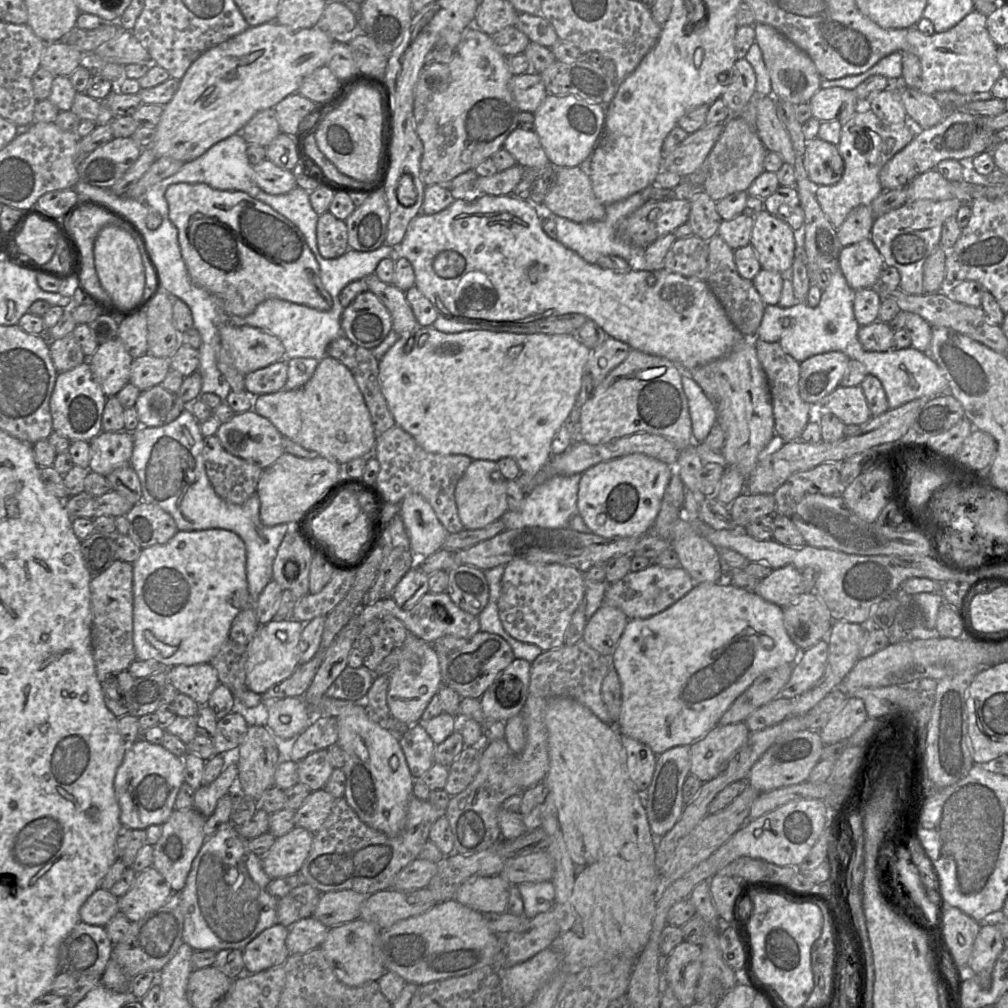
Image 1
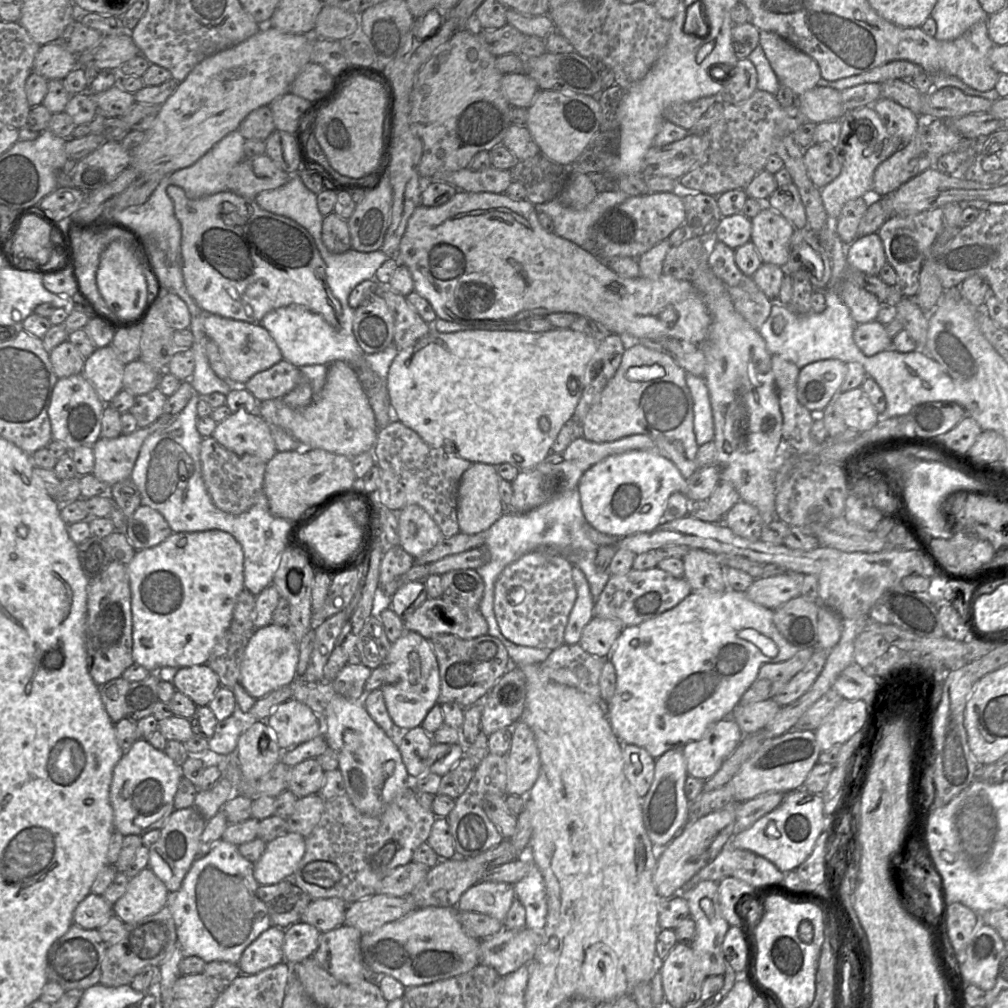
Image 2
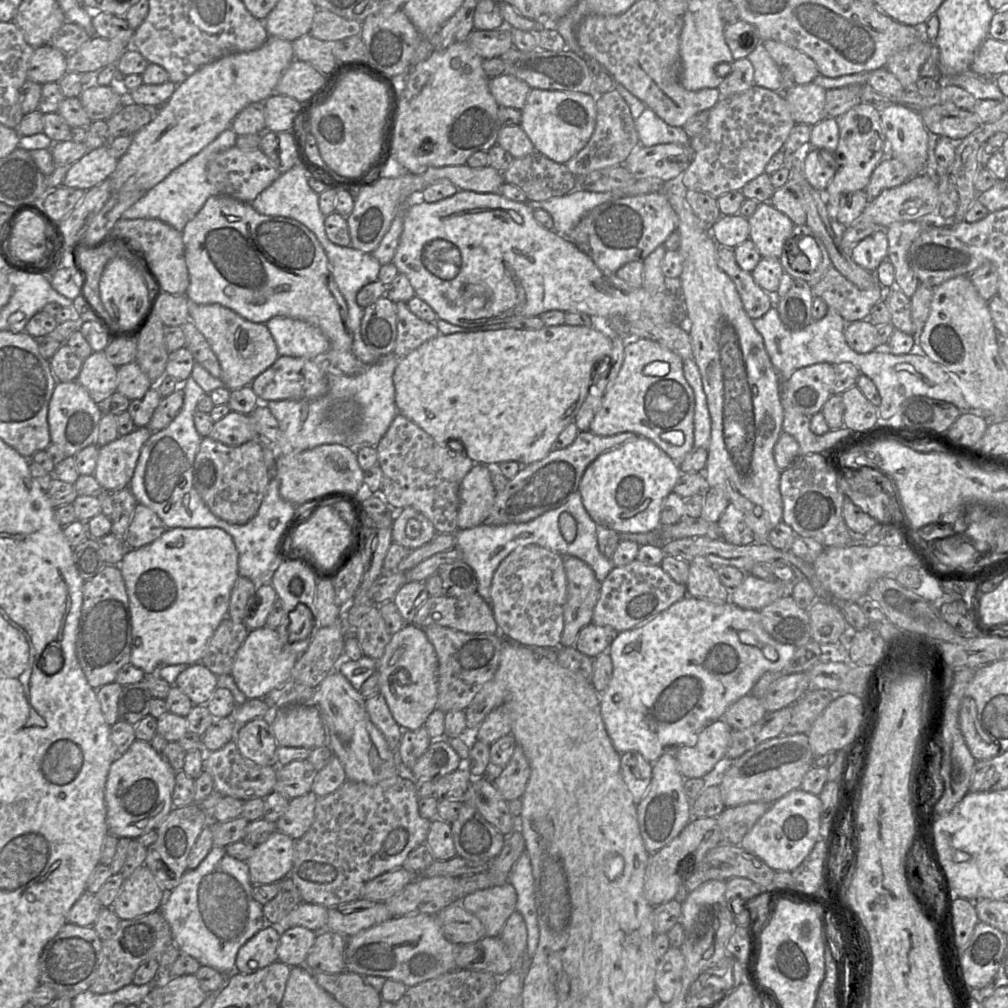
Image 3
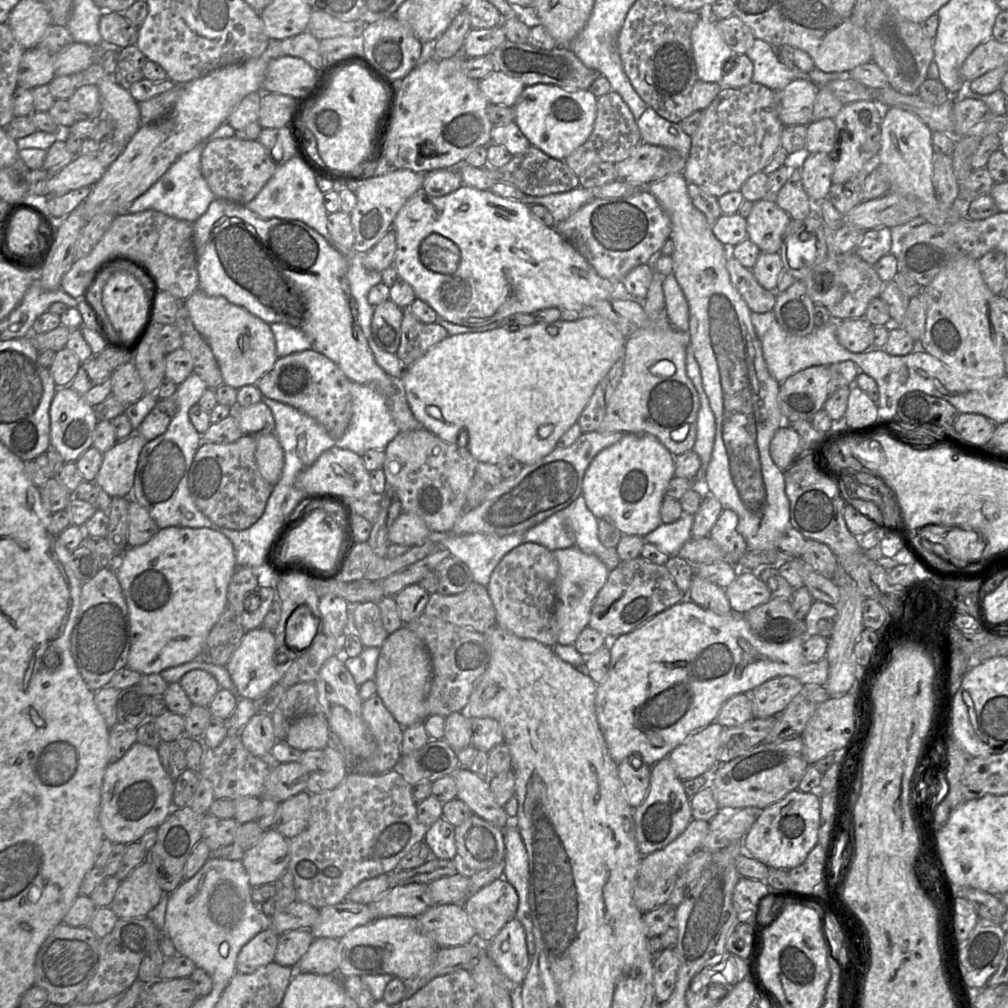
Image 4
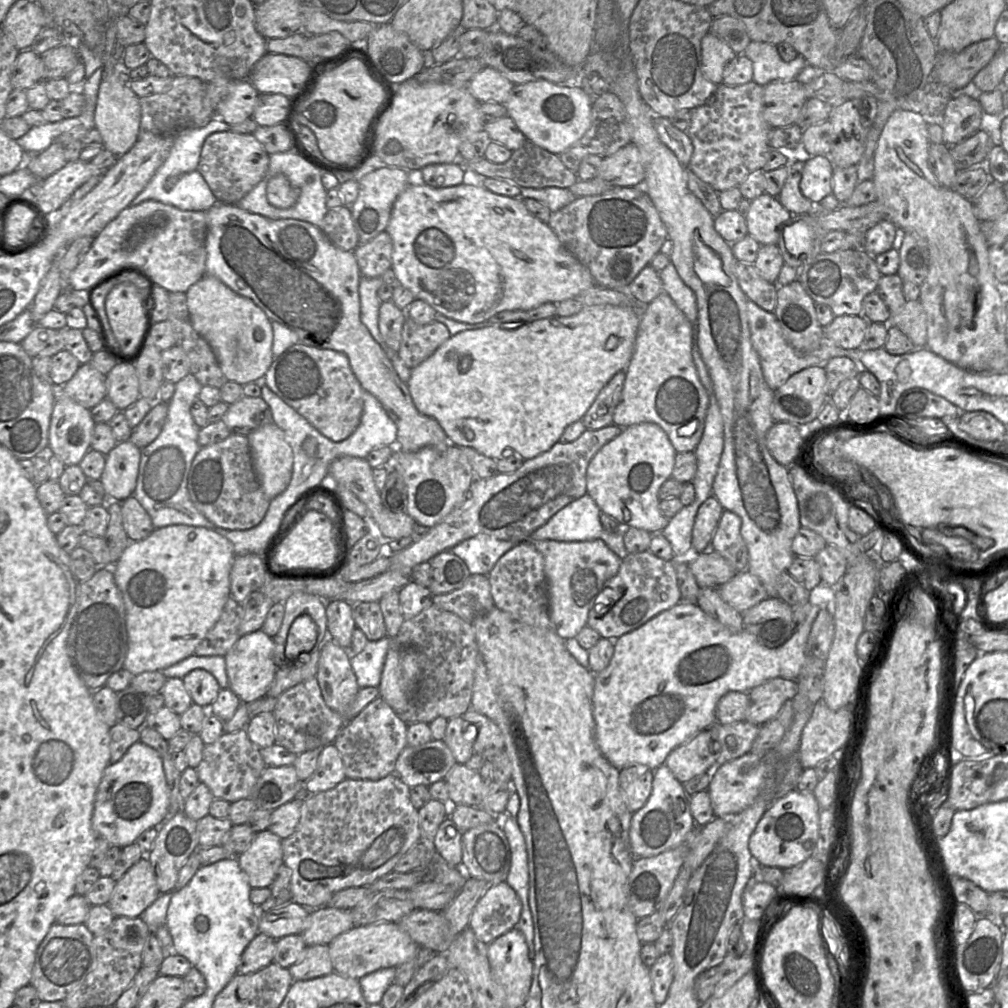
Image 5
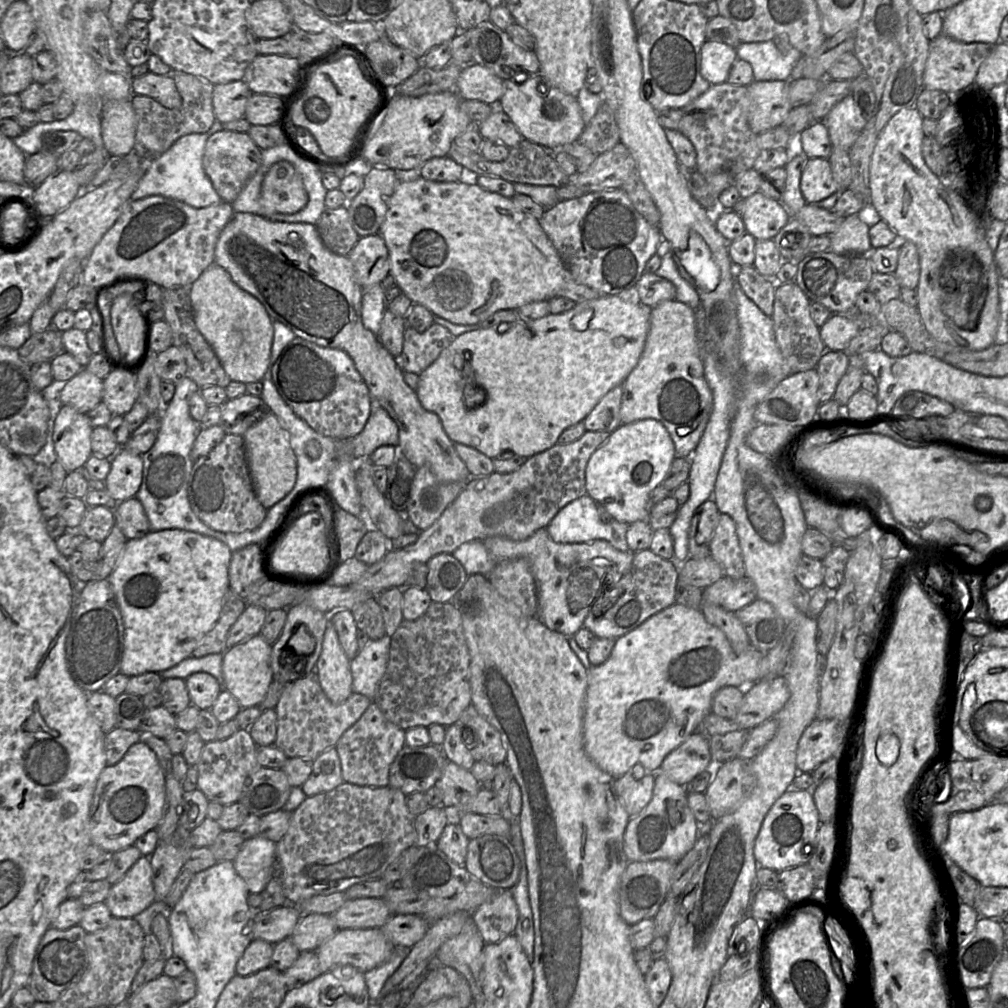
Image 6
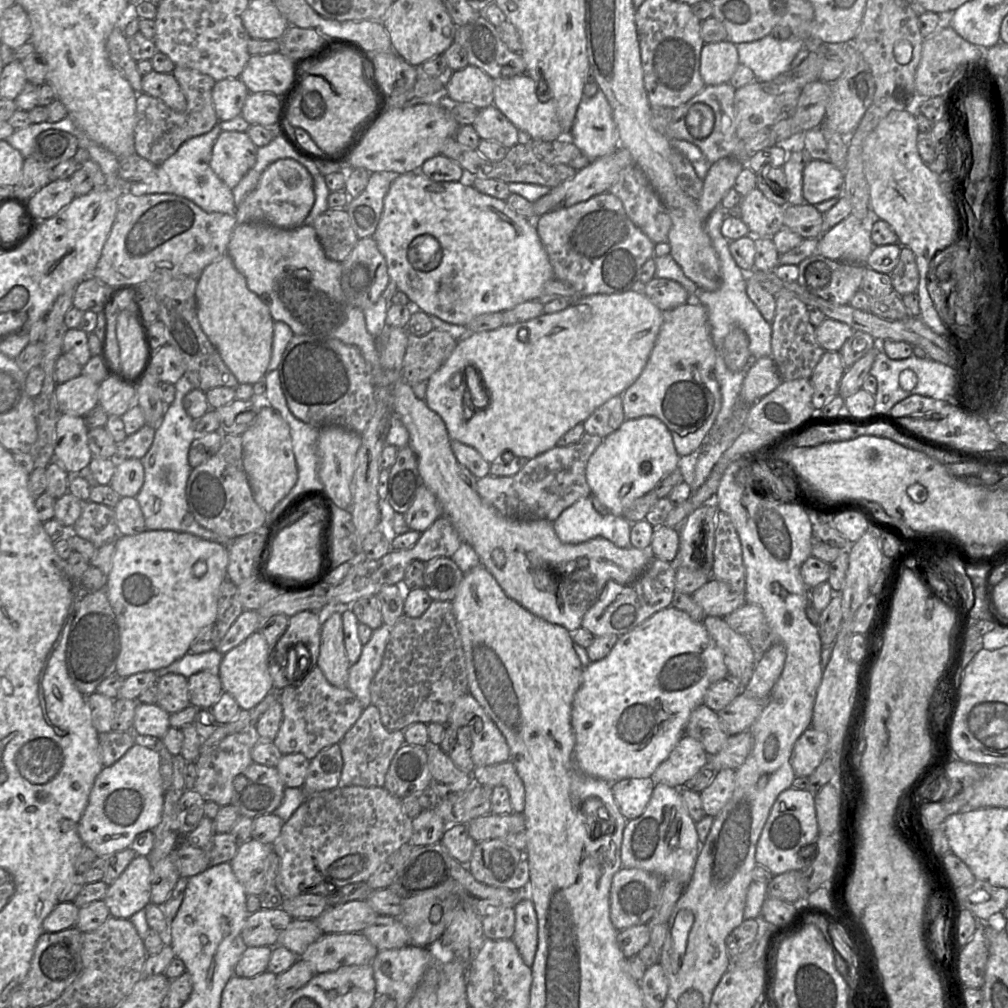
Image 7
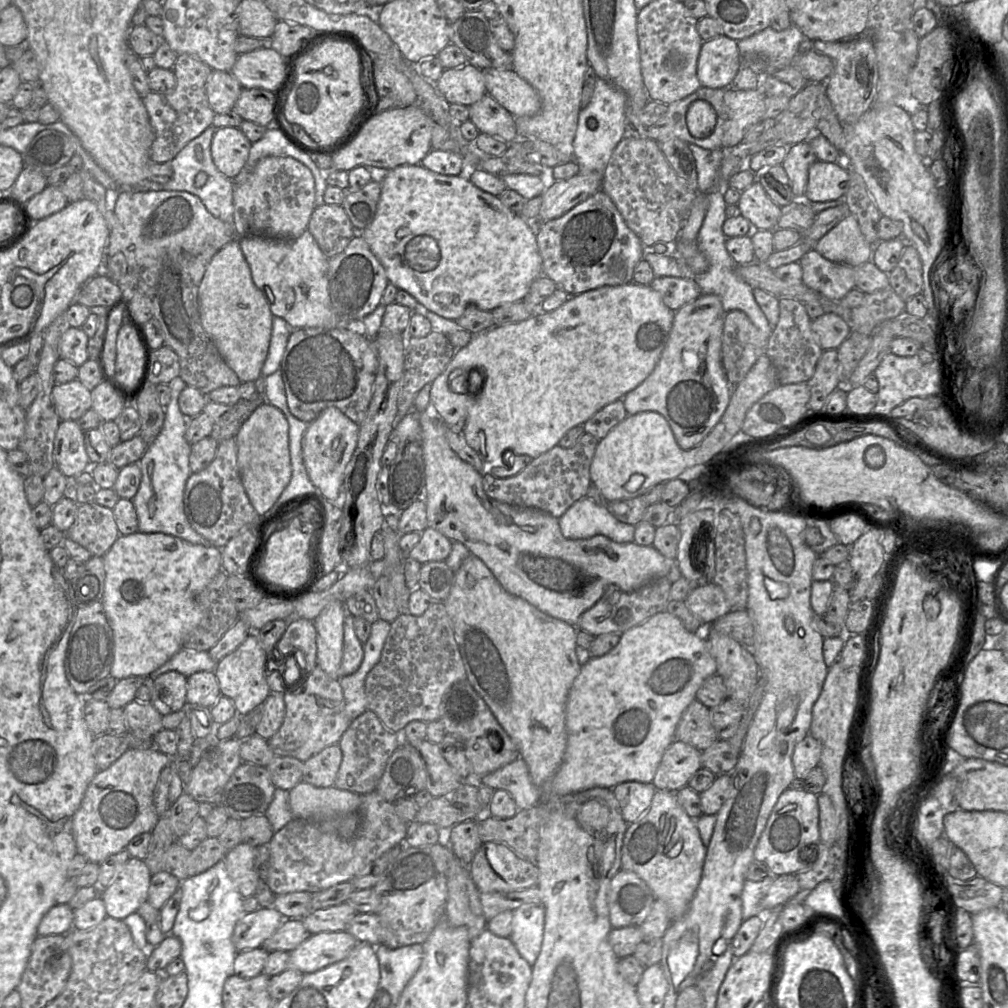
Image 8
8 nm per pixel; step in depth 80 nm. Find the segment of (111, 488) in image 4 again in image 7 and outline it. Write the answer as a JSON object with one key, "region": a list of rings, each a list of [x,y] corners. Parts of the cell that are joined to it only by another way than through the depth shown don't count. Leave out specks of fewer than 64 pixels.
{"region":[[[138,458],[115,459],[115,472],[109,485],[121,497],[136,497],[144,483],[144,467]]]}

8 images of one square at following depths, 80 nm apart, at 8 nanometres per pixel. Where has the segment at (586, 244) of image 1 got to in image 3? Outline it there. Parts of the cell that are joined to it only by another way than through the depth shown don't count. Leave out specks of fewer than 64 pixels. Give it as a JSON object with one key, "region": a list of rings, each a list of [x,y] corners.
{"region":[[[581,188],[544,201],[526,201],[533,209],[547,211],[559,235],[567,237],[579,221],[596,206],[612,201],[613,192],[592,192]]]}

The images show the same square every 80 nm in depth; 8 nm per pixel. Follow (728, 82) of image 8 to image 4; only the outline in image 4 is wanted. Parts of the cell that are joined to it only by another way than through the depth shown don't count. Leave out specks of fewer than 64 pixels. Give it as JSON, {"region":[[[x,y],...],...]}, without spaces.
{"region":[[[709,10],[699,12],[701,16],[691,32],[697,75],[702,81],[721,84],[723,64],[733,59],[734,53],[718,30],[717,19]]]}

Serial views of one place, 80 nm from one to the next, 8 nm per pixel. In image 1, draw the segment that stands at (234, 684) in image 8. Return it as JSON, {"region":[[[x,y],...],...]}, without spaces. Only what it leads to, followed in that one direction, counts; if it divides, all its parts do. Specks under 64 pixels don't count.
{"region":[[[295,619],[276,620],[261,625],[247,646],[246,685],[262,695],[274,685],[289,678],[300,664],[299,641],[305,623]]]}

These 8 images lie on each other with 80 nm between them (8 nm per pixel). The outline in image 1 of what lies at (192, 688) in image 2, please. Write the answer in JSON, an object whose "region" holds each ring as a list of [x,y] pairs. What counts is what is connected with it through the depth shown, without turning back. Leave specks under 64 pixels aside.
{"region":[[[210,663],[177,665],[167,668],[167,679],[177,690],[192,698],[200,706],[207,705],[209,697],[220,683],[217,670]]]}

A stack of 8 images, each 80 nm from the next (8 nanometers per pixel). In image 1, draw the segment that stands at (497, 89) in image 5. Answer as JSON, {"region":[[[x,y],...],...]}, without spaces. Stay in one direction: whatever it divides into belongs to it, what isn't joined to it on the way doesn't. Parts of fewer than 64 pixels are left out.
{"region":[[[538,73],[512,75],[509,88],[520,111],[534,113],[548,95]]]}

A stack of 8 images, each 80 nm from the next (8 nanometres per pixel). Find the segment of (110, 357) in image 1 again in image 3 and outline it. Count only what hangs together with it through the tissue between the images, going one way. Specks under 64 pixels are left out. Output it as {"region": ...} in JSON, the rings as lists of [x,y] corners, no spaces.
{"region":[[[93,351],[83,360],[80,373],[76,379],[97,404],[117,392],[118,367],[106,357],[104,351]]]}

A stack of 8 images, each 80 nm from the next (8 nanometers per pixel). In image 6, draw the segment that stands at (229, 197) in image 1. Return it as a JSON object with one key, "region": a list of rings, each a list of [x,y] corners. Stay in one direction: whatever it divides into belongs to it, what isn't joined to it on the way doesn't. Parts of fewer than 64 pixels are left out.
{"region":[[[235,212],[219,235],[214,263],[227,270],[240,288],[263,304],[273,320],[284,324],[297,337],[322,347],[343,350],[351,357],[369,389],[373,403],[386,410],[398,426],[399,454],[405,456],[416,468],[428,466],[439,481],[468,481],[471,475],[467,466],[456,452],[455,443],[446,434],[438,415],[422,406],[416,391],[405,382],[404,371],[398,359],[383,347],[377,335],[363,325],[363,289],[356,281],[349,257],[330,251],[314,224],[287,223],[252,213]]]}

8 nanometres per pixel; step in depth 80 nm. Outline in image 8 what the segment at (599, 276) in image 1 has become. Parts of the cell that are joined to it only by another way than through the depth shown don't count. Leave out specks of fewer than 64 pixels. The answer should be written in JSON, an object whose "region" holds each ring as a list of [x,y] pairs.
{"region":[[[422,164],[397,166],[382,172],[379,179],[381,179],[381,194],[375,217],[371,224],[358,234],[362,235],[384,267],[389,282],[399,290],[405,290],[411,294],[420,307],[450,320],[457,320],[469,305],[491,312],[503,304],[522,301],[529,292],[532,282],[542,275],[542,259],[537,245],[535,223],[526,221],[520,215],[513,213],[498,197],[477,188],[470,180],[465,180],[459,175],[438,174],[425,168]]]}

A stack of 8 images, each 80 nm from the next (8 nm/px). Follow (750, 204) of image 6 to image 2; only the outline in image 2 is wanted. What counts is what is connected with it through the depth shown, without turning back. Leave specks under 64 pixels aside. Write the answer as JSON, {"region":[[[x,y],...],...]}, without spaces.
{"region":[[[767,205],[751,219],[751,241],[762,263],[785,268],[789,260],[789,247],[795,228],[780,213]]]}

